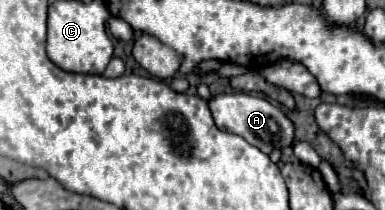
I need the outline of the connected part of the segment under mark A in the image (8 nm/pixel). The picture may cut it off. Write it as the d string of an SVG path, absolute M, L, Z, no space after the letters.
M232 92L232 94L218 94L208 100L208 108L212 112L214 124L224 130L242 136L252 146L260 148L262 152L270 154L274 148L286 148L294 142L294 124L284 116L284 112L272 106L268 100L250 96L246 92Z

